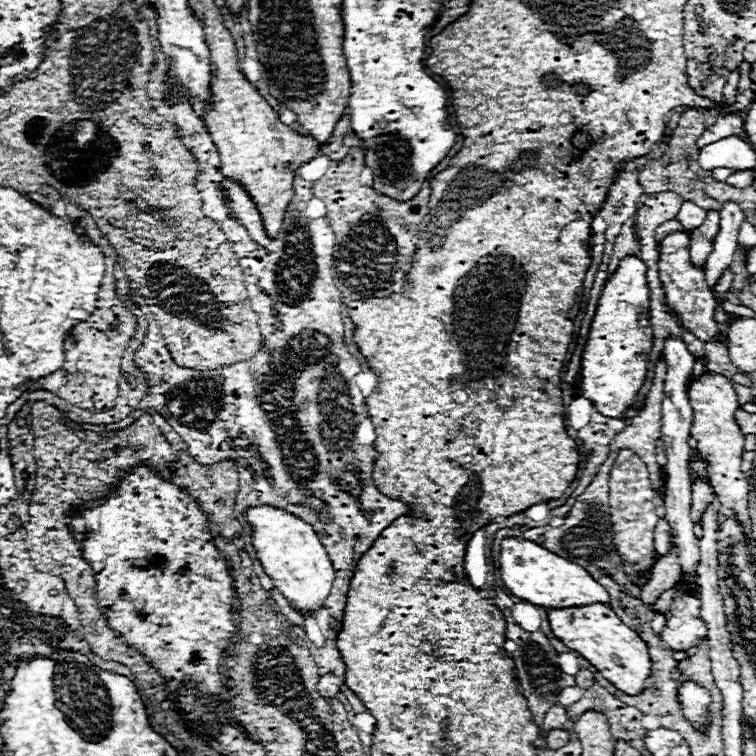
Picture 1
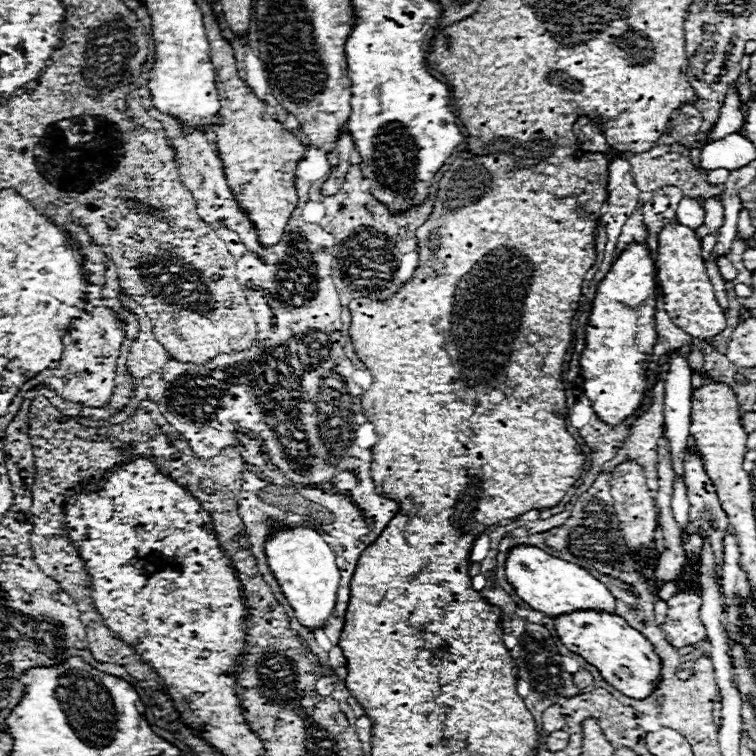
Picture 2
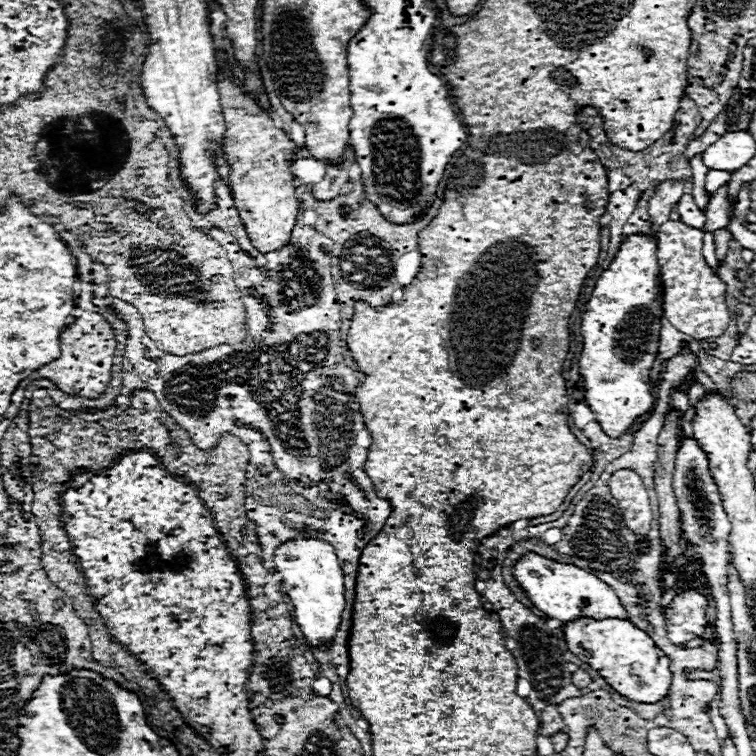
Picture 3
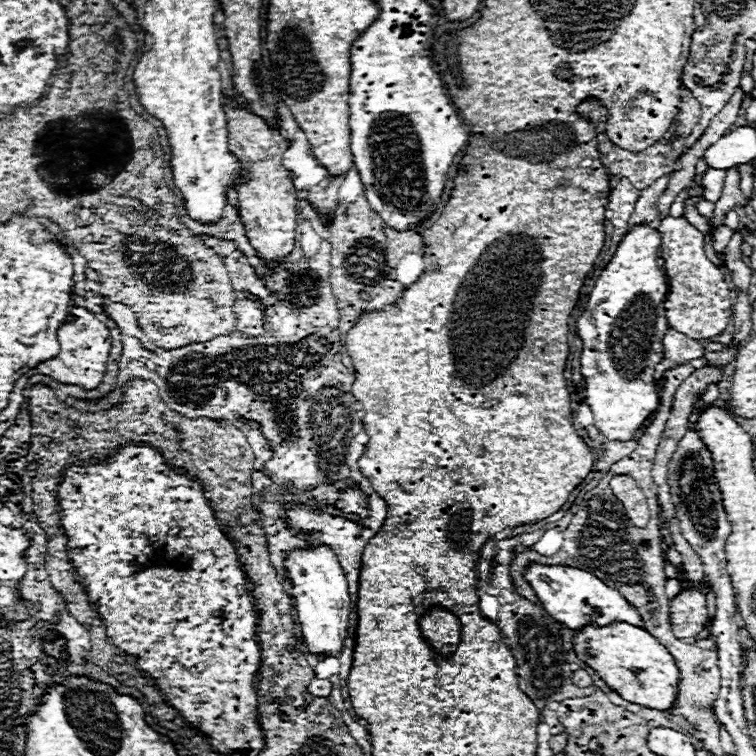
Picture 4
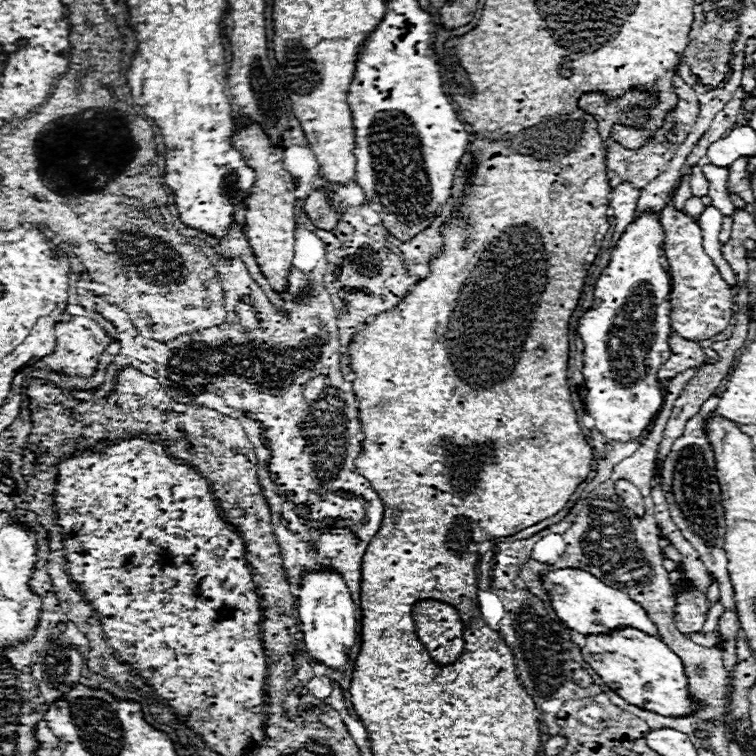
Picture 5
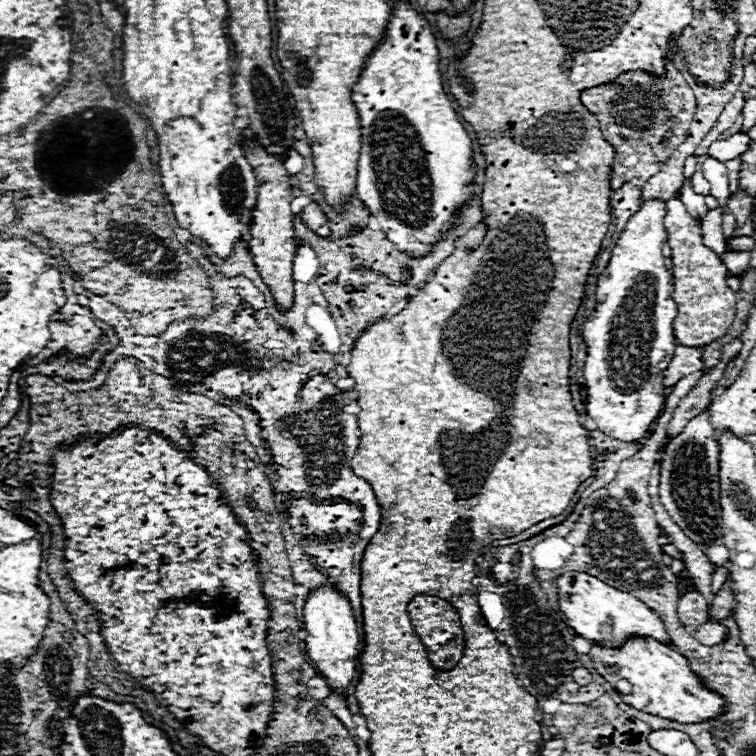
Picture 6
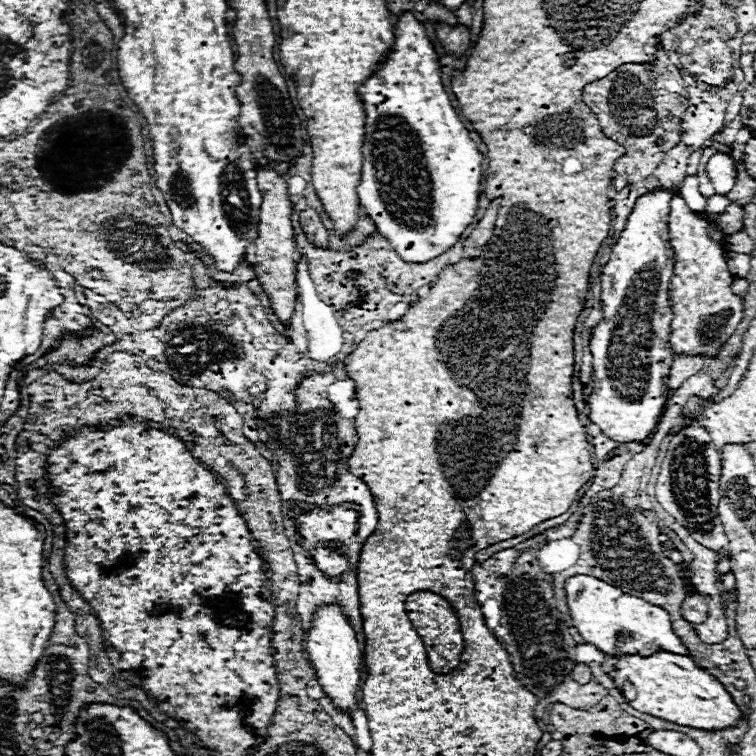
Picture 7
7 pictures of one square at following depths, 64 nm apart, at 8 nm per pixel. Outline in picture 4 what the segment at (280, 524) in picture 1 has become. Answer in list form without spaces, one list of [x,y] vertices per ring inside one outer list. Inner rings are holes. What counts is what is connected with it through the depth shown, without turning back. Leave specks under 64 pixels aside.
[[[316,546],[308,550],[292,552],[284,566],[292,580],[292,598],[296,598],[298,622],[302,628],[304,644],[310,654],[316,656],[340,656],[342,644],[348,636],[348,616],[352,612],[352,602],[348,594],[348,584],[334,552],[328,546]]]

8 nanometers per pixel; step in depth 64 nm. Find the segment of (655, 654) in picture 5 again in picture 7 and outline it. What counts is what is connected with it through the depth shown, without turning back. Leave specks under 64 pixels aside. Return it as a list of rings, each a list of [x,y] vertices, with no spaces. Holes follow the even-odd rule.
[[[656,652],[648,658],[638,654],[612,658],[606,656],[602,668],[614,678],[618,688],[624,688],[626,682],[636,690],[636,698],[628,700],[628,704],[644,714],[674,722],[678,726],[700,728],[700,730],[722,730],[738,724],[742,712],[726,688],[704,668],[696,666],[696,662],[688,656],[672,654],[672,652]]]

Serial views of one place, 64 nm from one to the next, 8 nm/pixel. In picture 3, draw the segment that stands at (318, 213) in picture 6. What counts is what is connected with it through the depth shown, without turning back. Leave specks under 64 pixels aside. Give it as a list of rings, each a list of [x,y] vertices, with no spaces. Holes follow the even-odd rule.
[[[348,146],[346,158],[344,158],[344,166],[342,168],[334,168],[332,166],[330,172],[326,172],[326,178],[312,188],[314,198],[316,200],[332,200],[334,196],[338,196],[340,194],[340,186],[348,180],[348,170],[350,170],[352,162],[354,162],[354,152]]]

